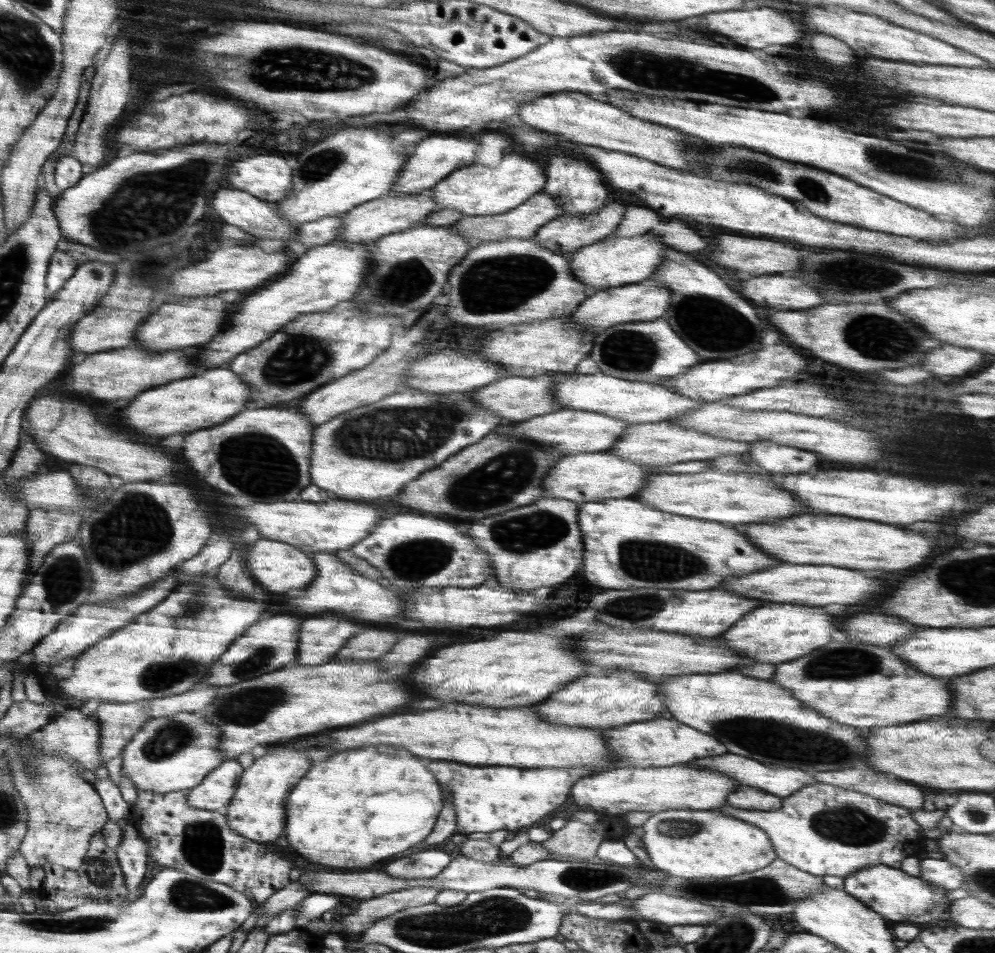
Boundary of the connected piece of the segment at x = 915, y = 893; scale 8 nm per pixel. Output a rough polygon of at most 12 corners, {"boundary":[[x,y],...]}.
{"boundary":[[888,866],[843,889],[896,924],[947,920],[947,890]]}

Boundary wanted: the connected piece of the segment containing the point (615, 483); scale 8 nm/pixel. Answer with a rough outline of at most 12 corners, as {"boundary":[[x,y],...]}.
{"boundary":[[606,452],[560,460],[544,496],[574,502],[630,496],[652,466]]}

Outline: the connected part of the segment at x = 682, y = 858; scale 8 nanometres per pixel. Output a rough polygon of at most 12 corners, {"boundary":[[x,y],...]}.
{"boundary":[[665,810],[641,827],[658,871],[728,878],[779,857],[718,810]]}

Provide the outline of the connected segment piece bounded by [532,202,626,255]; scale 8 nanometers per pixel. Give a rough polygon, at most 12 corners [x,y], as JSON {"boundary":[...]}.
{"boundary":[[626,202],[560,215],[532,238],[565,255],[617,229]]}

